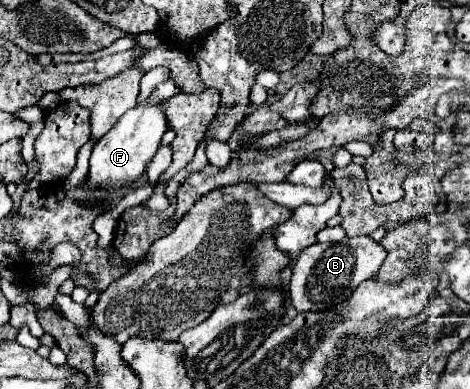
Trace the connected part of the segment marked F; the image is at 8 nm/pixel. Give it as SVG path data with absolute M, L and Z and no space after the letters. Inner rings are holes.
M173 80L161 82L155 86L147 102L137 104L135 110L125 112L119 122L95 144L91 160L89 160L89 188L109 188L119 190L131 182L135 182L147 168L151 156L157 152L163 134L167 132L167 116L163 110L163 102L171 96L179 94L179 86Z

